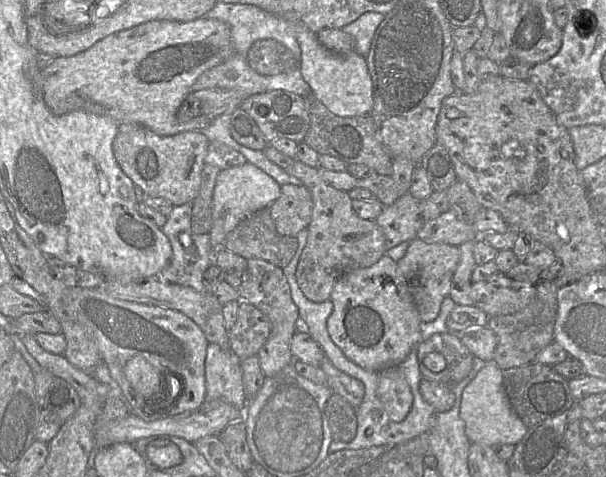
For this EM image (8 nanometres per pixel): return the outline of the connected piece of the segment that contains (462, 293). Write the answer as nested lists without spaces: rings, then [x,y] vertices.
[[[467,241],[459,246],[460,260],[452,277],[449,294],[459,305],[474,305],[471,298],[471,275],[476,266],[473,247],[474,241]]]

